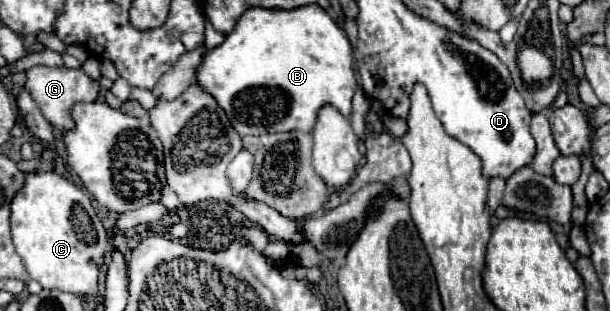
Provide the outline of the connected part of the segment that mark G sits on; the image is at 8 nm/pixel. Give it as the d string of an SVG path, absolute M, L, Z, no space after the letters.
M34 66L26 72L26 92L34 98L38 108L42 110L44 118L58 130L66 132L74 128L74 118L72 118L72 106L78 102L94 102L100 94L100 84L92 80L82 68L50 68L50 66Z

